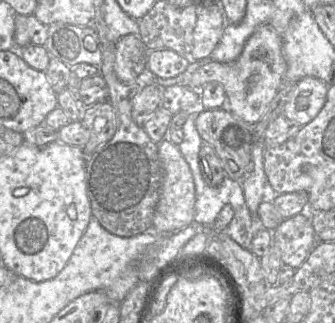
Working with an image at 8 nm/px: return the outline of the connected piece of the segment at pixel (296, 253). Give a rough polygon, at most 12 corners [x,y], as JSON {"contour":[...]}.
{"contour":[[309,212],[273,231],[284,264],[299,268],[317,244]]}

